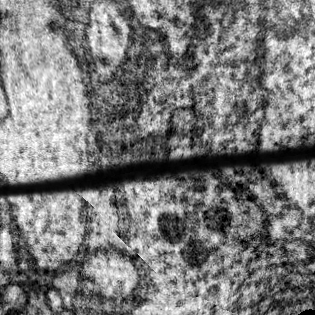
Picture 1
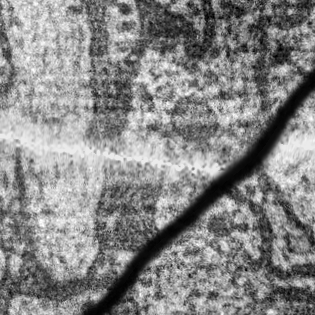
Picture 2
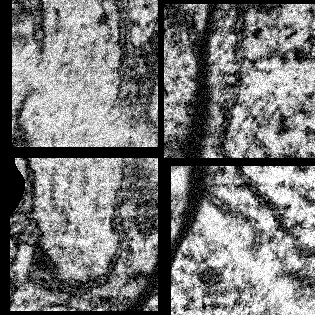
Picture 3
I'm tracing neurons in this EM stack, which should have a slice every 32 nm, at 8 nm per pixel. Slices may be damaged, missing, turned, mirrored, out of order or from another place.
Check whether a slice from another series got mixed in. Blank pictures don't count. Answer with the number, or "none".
none

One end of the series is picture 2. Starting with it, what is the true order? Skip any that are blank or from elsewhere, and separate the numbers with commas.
2, 3, 1

